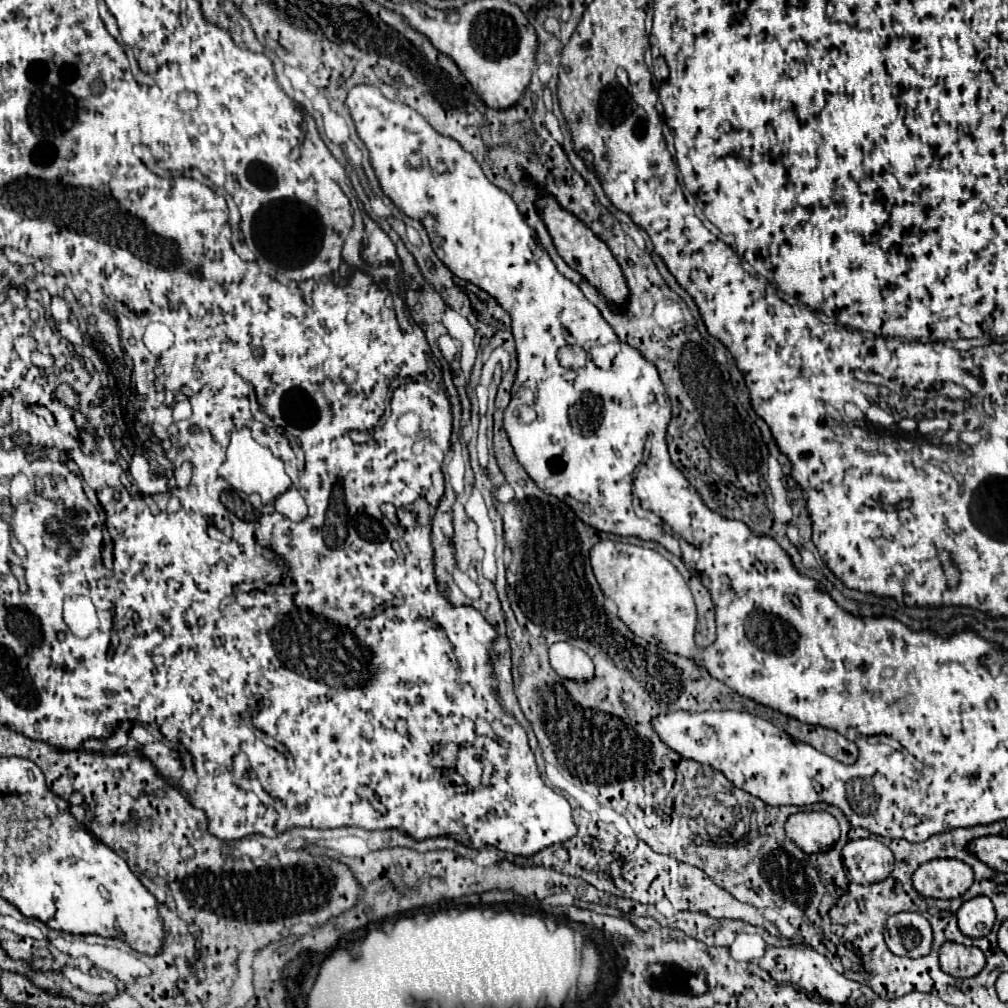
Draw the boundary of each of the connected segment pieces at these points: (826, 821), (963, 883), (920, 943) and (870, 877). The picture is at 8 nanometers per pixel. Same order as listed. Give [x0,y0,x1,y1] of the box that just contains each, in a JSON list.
[[785,812,839,854],[913,860,973,898],[885,912,933,958],[841,838,893,884]]

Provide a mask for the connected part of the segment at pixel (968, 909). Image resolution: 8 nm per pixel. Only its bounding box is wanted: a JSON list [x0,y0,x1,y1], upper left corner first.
[957,896,995,938]

